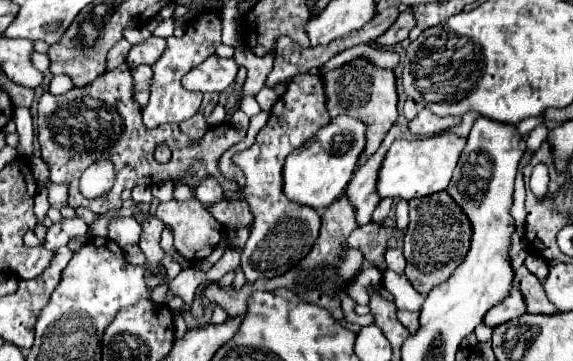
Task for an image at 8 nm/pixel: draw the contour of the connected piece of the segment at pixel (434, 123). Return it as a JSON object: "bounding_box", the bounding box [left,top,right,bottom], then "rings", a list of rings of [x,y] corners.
{"bounding_box":[409,108,461,136],"rings":[[[425,108],[417,114],[417,118],[413,118],[409,122],[409,130],[417,136],[433,136],[433,134],[439,134],[439,132],[445,132],[453,126],[457,126],[461,122],[461,118],[457,116],[435,116],[433,112],[427,112]]]}

